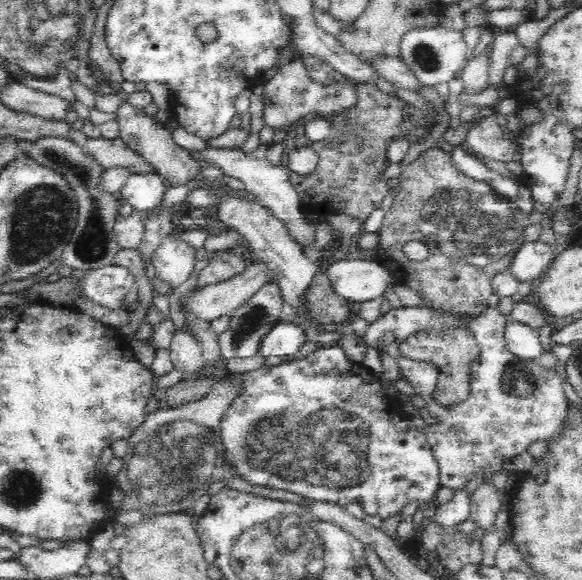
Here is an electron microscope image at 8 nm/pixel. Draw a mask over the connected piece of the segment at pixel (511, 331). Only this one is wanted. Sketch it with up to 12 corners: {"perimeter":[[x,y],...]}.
{"perimeter":[[513,320],[504,333],[506,349],[516,359],[543,354],[537,330]]}

